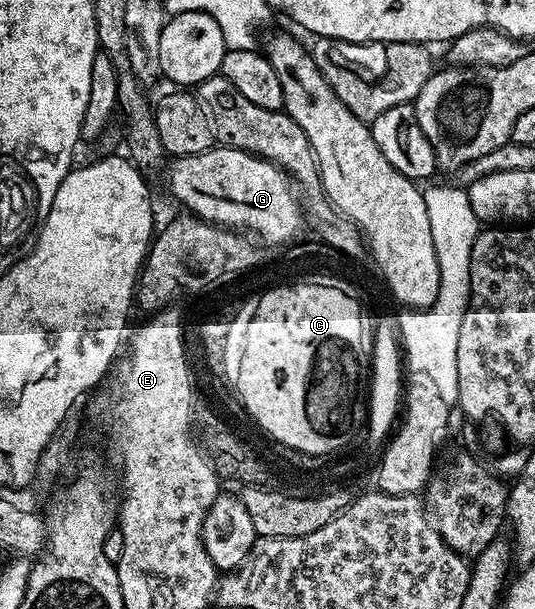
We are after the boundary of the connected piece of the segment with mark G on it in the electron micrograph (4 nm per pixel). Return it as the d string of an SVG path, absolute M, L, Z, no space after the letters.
M212 147L197 155L174 158L166 166L166 177L172 195L184 205L182 208L188 214L195 214L200 220L208 221L212 225L234 231L246 231L252 238L260 237L265 244L279 245L278 247L294 242L298 238L295 236L305 229L305 209L291 190L293 182L290 176L275 162L256 157L254 153L246 153L240 149Z

